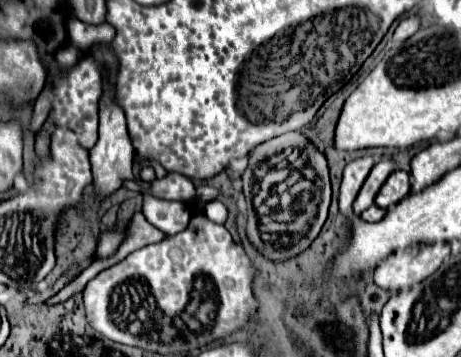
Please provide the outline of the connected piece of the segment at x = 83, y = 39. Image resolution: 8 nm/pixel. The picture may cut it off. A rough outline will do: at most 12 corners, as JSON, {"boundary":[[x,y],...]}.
{"boundary":[[108,23],[67,25],[69,43],[85,51],[93,43],[109,43],[115,29]]}

